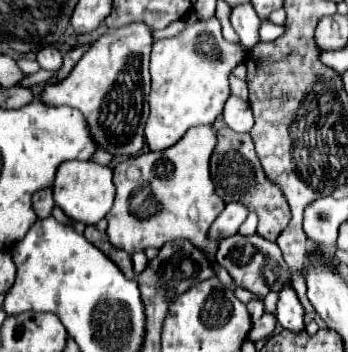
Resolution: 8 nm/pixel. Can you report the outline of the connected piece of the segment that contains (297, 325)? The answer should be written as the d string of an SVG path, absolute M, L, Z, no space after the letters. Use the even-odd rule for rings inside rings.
M284 284L282 290L278 292L278 310L276 310L276 318L282 324L282 328L286 330L302 330L304 328L304 308L298 300L296 290L292 288L292 284Z

